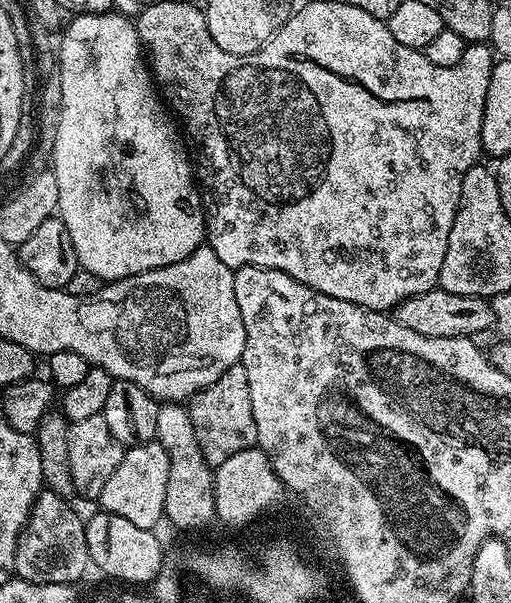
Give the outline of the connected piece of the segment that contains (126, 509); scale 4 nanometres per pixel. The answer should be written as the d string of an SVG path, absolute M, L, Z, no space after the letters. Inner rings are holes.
M158 440L144 445L132 445L124 452L117 471L109 475L109 483L97 498L102 512L121 515L121 519L129 519L129 523L137 523L137 527L154 530L155 524L165 517L167 507L167 488L171 474L171 459Z

